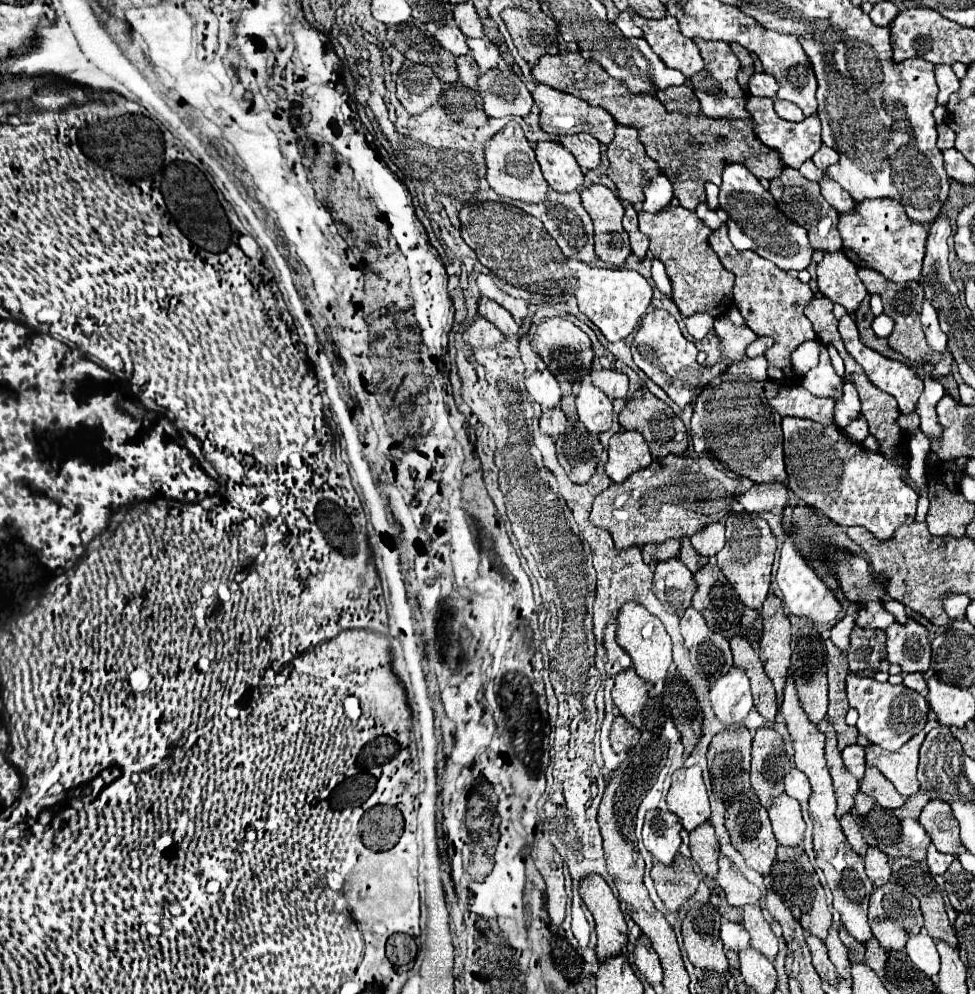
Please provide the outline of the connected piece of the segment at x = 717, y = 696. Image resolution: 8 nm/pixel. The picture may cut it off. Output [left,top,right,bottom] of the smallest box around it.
[710,669,752,725]

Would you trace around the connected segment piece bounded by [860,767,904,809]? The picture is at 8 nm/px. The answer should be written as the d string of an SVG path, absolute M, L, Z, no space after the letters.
M874 767L866 769L864 779L860 781L860 791L874 797L876 803L884 809L896 809L904 803L904 797L896 791L896 787Z

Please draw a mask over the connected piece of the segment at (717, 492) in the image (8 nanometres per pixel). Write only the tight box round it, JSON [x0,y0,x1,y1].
[590,455,740,549]

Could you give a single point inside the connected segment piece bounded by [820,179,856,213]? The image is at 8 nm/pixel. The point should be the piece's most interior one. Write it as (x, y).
(833, 193)

